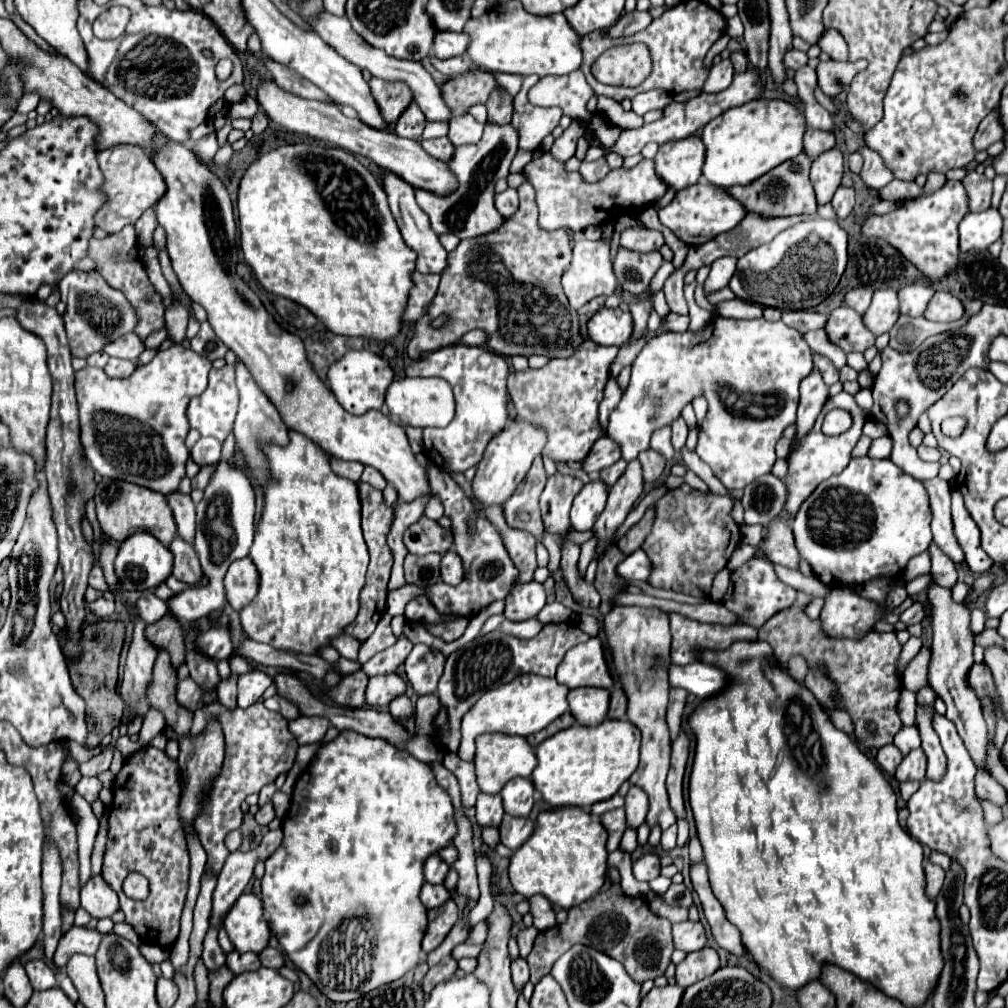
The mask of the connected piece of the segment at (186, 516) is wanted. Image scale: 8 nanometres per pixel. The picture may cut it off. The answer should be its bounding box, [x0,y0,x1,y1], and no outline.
[167,490,195,542]

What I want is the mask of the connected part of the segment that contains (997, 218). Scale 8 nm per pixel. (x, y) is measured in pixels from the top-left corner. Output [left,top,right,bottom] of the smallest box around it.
[959,208,1001,252]

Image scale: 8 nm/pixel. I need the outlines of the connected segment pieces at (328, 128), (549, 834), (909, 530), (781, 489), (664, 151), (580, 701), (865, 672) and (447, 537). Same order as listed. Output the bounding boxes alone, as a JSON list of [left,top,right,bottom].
[[257,80,457,196],[509,808,607,908],[793,458,931,586],[741,474,787,524],[655,136,703,190],[569,688,611,726],[759,592,903,748],[403,516,453,554]]

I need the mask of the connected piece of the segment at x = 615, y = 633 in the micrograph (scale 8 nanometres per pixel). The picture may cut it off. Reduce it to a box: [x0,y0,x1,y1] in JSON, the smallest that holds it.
[603,606,675,830]

